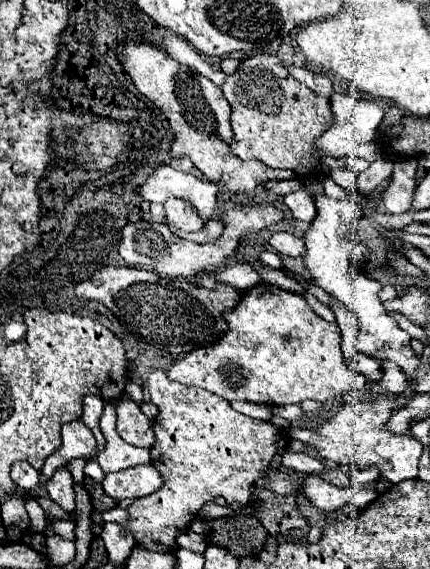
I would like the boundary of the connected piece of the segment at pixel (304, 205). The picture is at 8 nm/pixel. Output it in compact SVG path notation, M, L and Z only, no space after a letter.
M301 179L303 186L299 189L299 191L297 191L297 193L291 193L291 195L285 195L285 197L283 197L285 205L287 205L287 207L293 211L293 217L295 217L297 220L312 222L315 218L316 207L314 200L308 192L308 186L305 186L314 182L314 179Z

